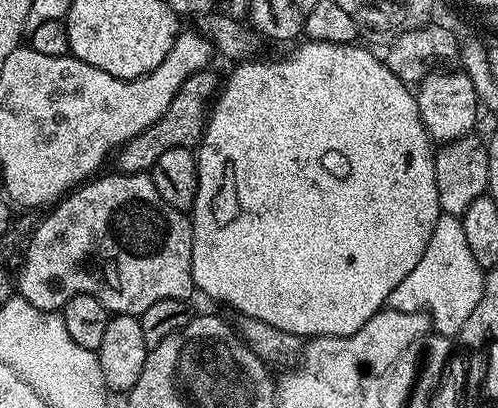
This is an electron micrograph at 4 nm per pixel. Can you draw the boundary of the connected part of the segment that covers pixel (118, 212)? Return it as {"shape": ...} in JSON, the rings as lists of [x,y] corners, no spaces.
{"shape":[[[113,171],[107,177],[103,175],[95,176],[93,179],[81,184],[77,189],[66,194],[49,210],[50,213],[43,219],[39,225],[33,226],[32,232],[28,238],[28,244],[25,246],[24,254],[26,258],[22,261],[22,266],[16,273],[16,293],[17,296],[23,297],[32,307],[43,309],[49,313],[61,311],[76,295],[92,295],[100,299],[100,303],[109,309],[111,314],[127,313],[129,317],[138,317],[152,303],[160,303],[160,299],[180,299],[186,301],[190,296],[195,296],[196,290],[194,280],[192,279],[192,221],[183,210],[173,209],[164,199],[160,199],[160,191],[156,191],[156,183],[146,173],[123,173]]]}

